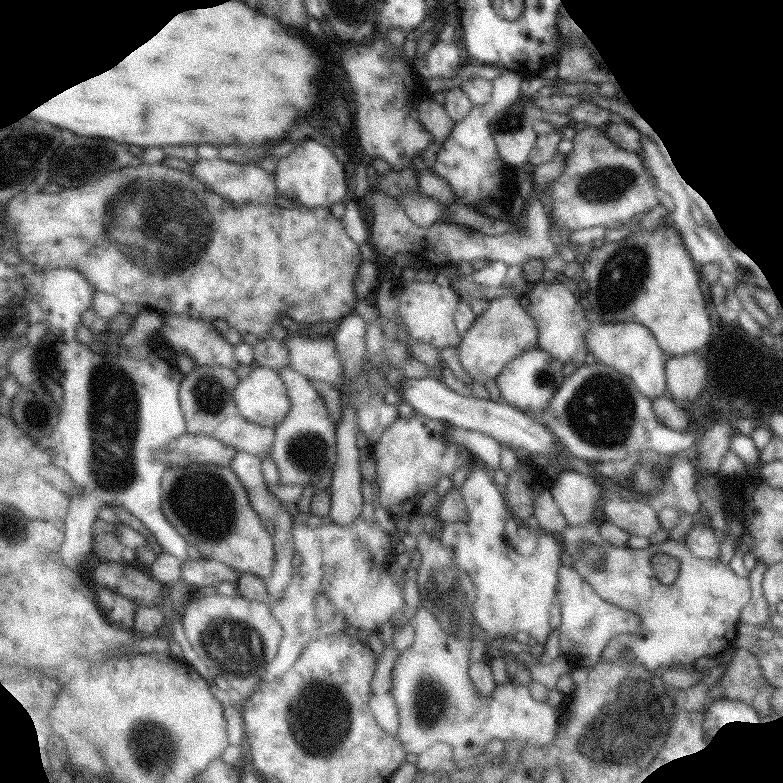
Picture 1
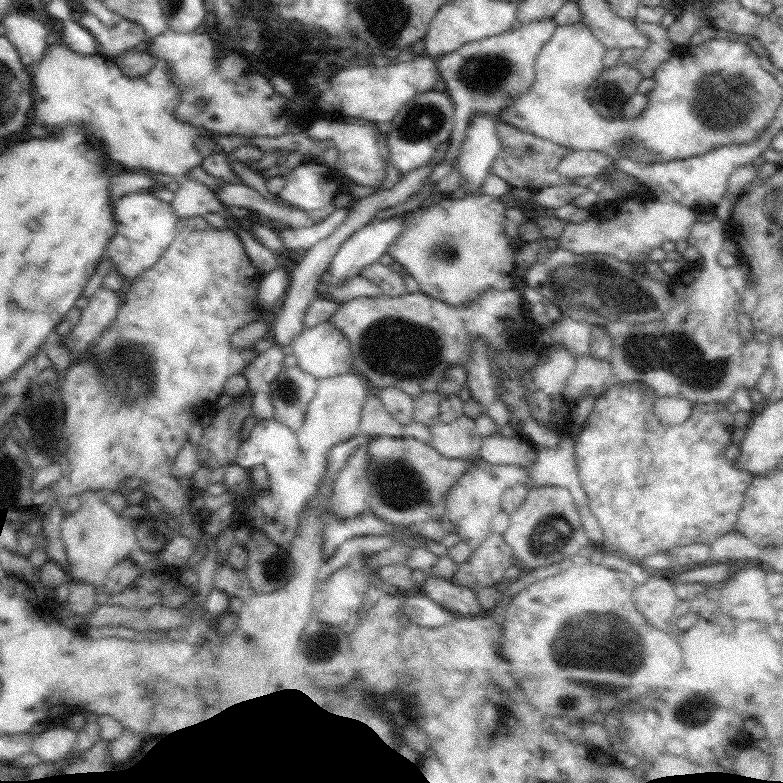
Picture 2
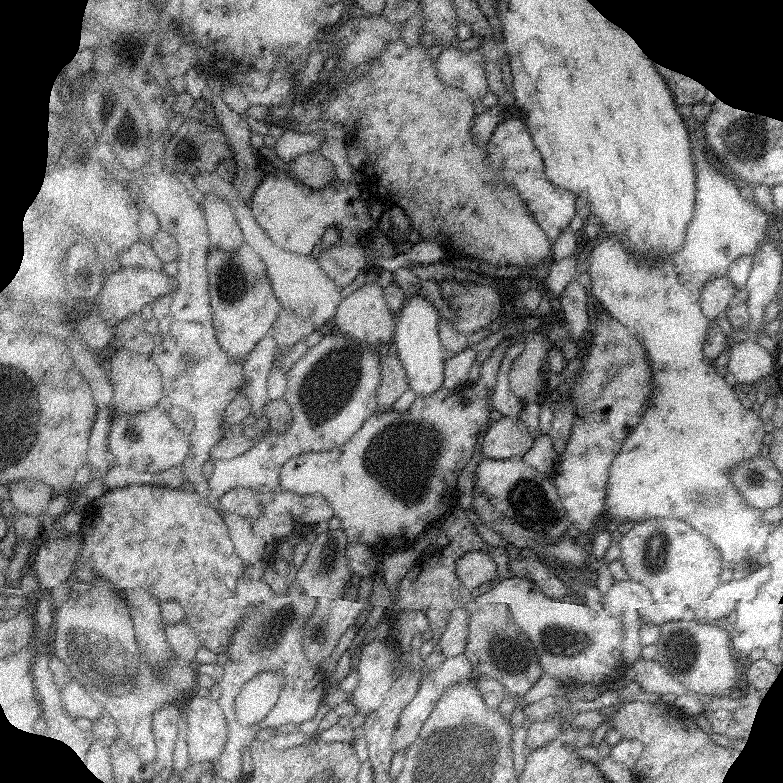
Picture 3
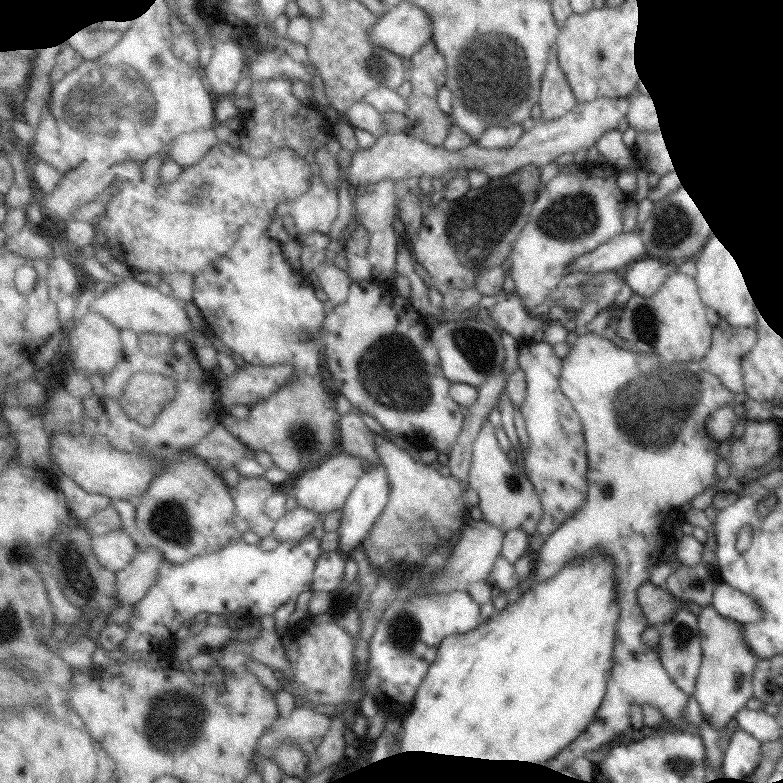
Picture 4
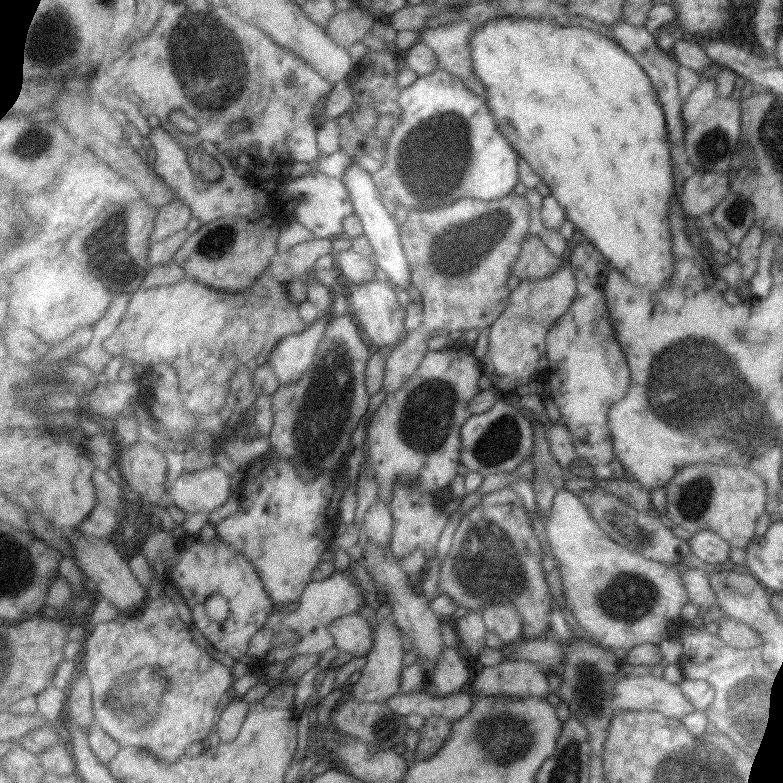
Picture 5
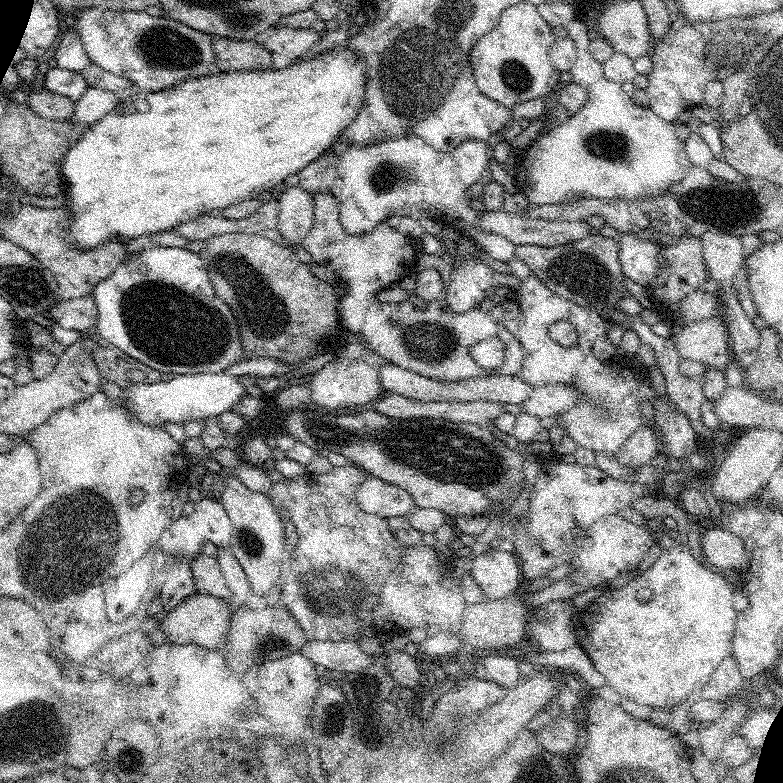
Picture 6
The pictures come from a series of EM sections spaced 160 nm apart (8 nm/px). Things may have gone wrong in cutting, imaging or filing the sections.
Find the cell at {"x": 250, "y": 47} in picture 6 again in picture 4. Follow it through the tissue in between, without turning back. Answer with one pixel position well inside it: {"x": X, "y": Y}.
{"x": 659, "y": 604}

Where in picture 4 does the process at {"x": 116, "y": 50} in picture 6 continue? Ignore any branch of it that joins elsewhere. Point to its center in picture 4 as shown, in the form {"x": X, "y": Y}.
{"x": 681, "y": 653}

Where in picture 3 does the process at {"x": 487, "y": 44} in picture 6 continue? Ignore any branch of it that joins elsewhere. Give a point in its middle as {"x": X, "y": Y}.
{"x": 680, "y": 565}

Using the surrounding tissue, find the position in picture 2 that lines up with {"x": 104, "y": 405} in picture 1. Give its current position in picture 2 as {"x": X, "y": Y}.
{"x": 287, "y": 498}

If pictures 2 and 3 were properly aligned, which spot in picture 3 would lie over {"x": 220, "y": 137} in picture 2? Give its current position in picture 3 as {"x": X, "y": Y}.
{"x": 608, "y": 326}

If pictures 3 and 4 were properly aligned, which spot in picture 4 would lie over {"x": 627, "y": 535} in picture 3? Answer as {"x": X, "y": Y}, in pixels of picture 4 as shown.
{"x": 593, "y": 337}

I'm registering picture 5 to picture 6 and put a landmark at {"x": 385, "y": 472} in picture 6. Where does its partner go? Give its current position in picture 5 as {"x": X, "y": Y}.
{"x": 305, "y": 364}

